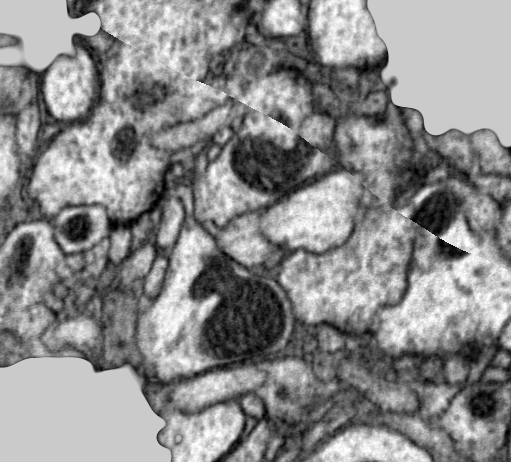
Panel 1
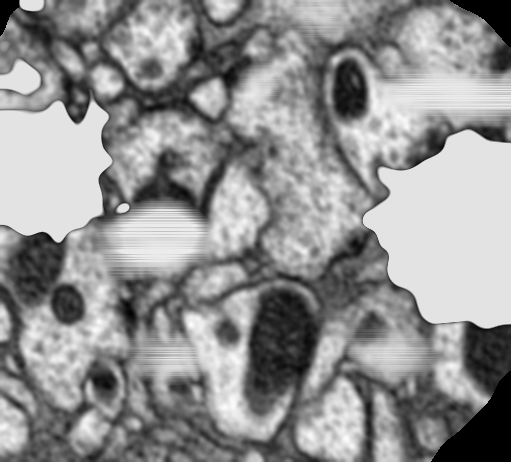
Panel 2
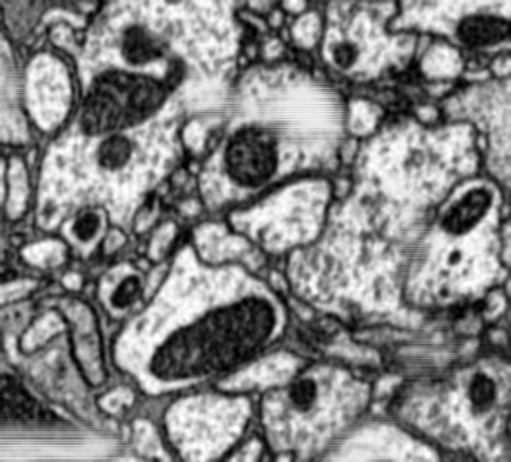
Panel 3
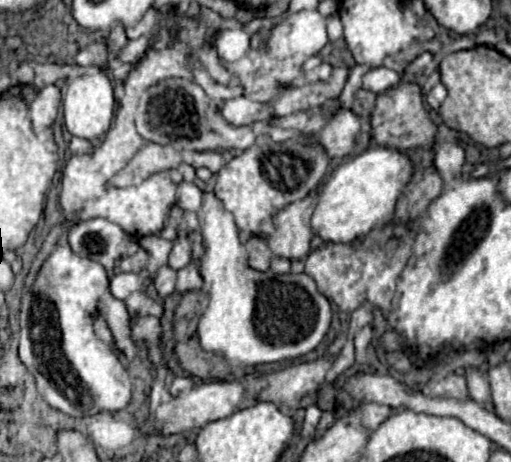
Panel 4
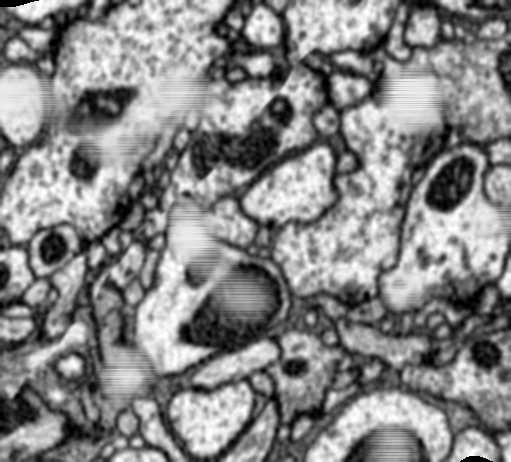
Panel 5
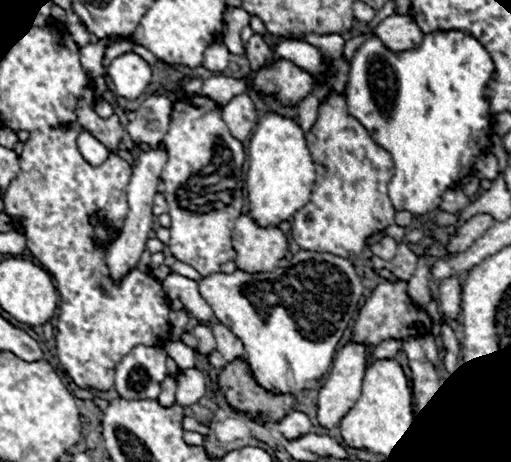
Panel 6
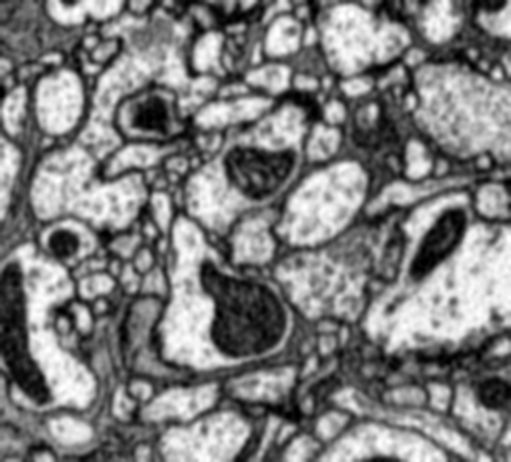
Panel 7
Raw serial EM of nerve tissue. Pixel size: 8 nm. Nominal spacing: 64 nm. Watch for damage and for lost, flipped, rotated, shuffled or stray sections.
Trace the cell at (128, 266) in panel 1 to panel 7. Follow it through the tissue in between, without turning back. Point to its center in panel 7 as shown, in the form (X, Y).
(144, 261)

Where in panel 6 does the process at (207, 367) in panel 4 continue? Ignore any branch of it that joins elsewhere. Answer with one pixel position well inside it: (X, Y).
(235, 379)

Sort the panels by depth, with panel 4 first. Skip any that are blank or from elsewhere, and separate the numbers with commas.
4, 7, 6, 1, 5, 2, 3

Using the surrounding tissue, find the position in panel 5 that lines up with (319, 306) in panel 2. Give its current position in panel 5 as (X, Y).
(283, 316)

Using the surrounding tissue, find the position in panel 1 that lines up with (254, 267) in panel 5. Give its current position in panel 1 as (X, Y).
(259, 288)

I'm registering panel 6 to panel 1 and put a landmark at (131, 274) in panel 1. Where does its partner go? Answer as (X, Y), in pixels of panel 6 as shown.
(210, 361)

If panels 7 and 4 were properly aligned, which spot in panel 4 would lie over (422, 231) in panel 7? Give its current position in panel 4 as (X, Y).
(454, 219)

